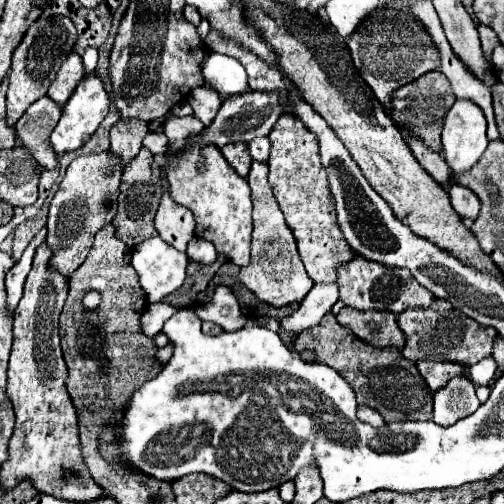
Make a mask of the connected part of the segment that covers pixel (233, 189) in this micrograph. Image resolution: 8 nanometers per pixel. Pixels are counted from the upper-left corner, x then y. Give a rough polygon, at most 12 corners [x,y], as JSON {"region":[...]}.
{"region":[[212,146],[170,156],[172,198],[196,236],[248,264],[252,202]]}

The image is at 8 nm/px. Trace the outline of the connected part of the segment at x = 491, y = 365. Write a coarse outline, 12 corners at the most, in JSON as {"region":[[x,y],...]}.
{"region":[[484,358],[470,368],[476,386],[488,386],[496,374],[496,362]]}

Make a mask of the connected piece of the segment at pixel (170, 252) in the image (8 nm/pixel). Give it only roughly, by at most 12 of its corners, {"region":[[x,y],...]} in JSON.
{"region":[[160,238],[132,254],[146,302],[182,286],[188,256]]}

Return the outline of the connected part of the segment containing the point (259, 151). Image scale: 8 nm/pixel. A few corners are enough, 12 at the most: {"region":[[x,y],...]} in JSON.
{"region":[[270,140],[248,142],[250,156],[258,162],[270,158]]}

